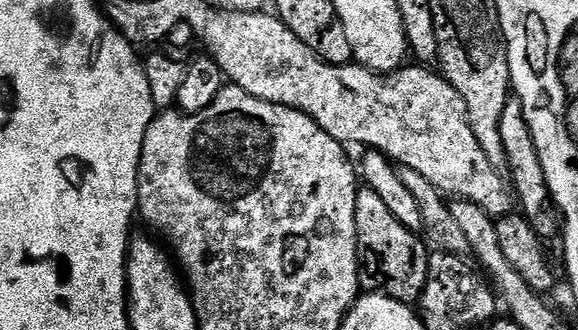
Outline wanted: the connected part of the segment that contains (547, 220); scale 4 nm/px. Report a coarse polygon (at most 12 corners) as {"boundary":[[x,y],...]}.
{"boundary":[[507,101],[499,127],[515,195],[541,241],[559,241],[538,150],[520,101]]}

